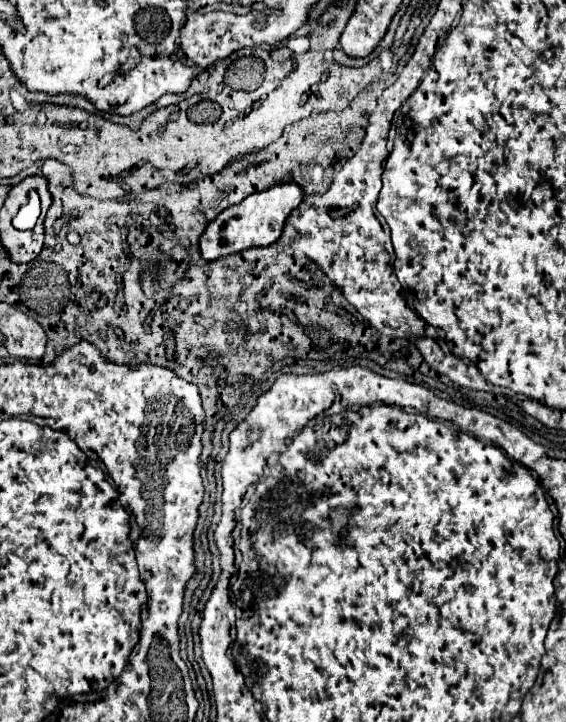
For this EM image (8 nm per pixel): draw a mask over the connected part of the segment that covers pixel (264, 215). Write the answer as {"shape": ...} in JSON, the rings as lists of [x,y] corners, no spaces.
{"shape":[[[277,184],[277,188],[267,188],[265,192],[255,192],[253,196],[247,196],[243,202],[223,210],[213,222],[209,222],[205,234],[199,240],[201,256],[205,260],[217,260],[221,256],[235,254],[247,248],[273,244],[281,236],[285,220],[301,202],[303,192],[301,188],[297,188],[297,184]]]}

